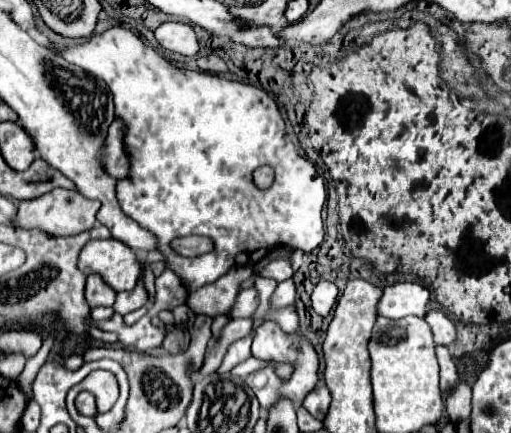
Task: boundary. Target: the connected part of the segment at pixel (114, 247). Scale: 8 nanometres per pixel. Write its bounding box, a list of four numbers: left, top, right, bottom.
[77,239,141,291]

